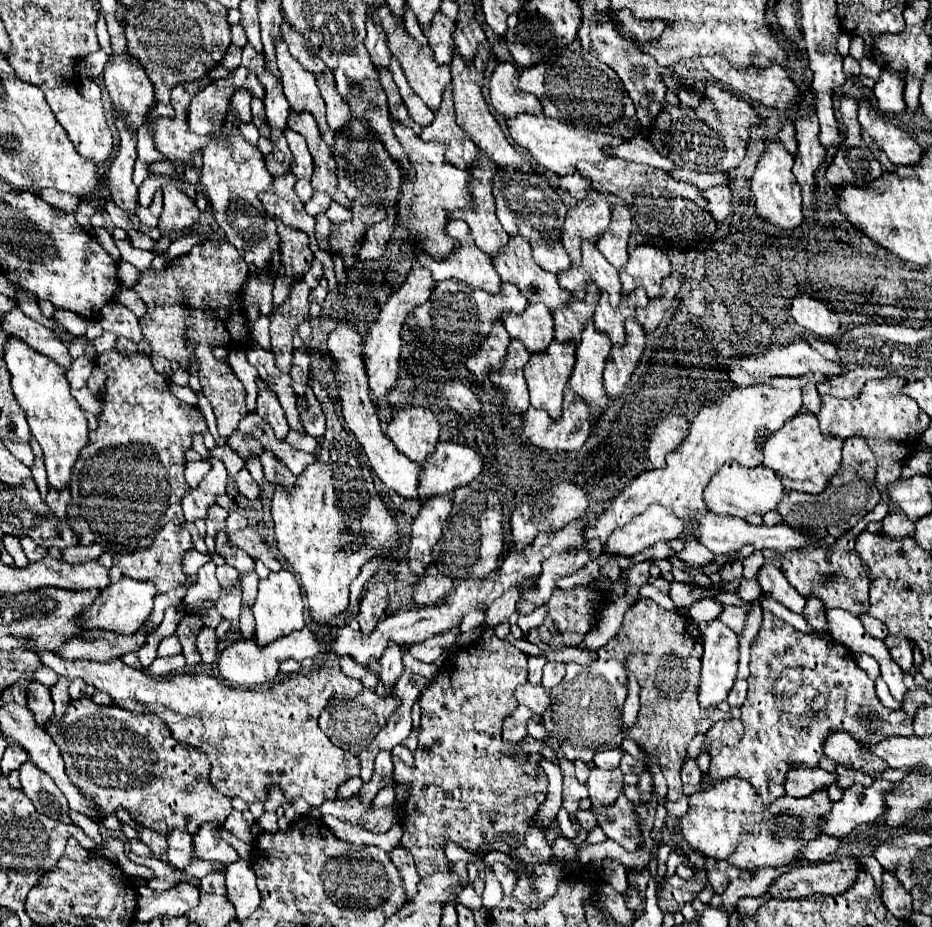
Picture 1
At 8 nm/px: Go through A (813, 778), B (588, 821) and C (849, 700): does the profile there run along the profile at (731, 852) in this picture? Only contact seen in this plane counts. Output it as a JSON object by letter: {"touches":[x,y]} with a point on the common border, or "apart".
{"A":{"touches":[806,795]},"B":"apart","C":{"touches":[752,786]}}

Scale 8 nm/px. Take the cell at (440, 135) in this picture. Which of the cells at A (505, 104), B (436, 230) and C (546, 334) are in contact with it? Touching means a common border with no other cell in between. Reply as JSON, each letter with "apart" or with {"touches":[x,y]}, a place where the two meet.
{"A":"apart","B":{"touches":[444,153]},"C":"apart"}

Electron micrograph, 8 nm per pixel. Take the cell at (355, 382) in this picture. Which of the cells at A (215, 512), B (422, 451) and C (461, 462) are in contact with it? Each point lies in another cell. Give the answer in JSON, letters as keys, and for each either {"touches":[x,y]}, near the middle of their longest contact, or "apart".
{"A":"apart","B":{"touches":[399,450]},"C":{"touches":[418,482]}}

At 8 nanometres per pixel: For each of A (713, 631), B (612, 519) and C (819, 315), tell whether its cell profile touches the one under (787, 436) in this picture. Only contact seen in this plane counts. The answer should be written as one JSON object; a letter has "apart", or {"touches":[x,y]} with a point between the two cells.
{"A":"apart","B":{"touches":[784,423]},"C":"apart"}

